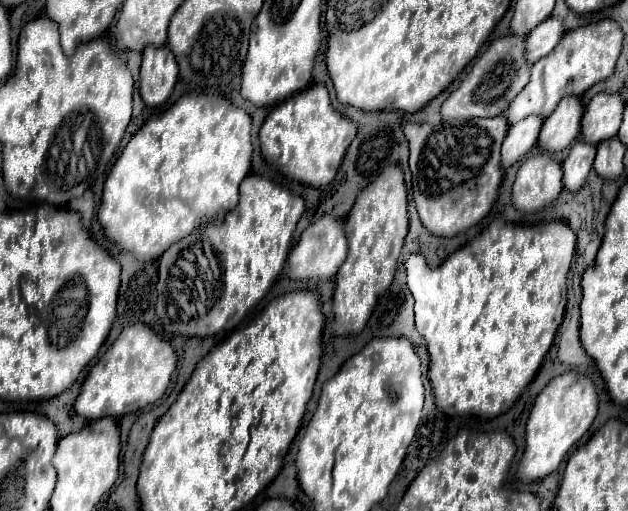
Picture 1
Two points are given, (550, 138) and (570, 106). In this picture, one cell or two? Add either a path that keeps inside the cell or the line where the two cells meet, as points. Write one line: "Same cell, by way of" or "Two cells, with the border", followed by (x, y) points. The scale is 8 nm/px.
Same cell, by way of (554, 140)

